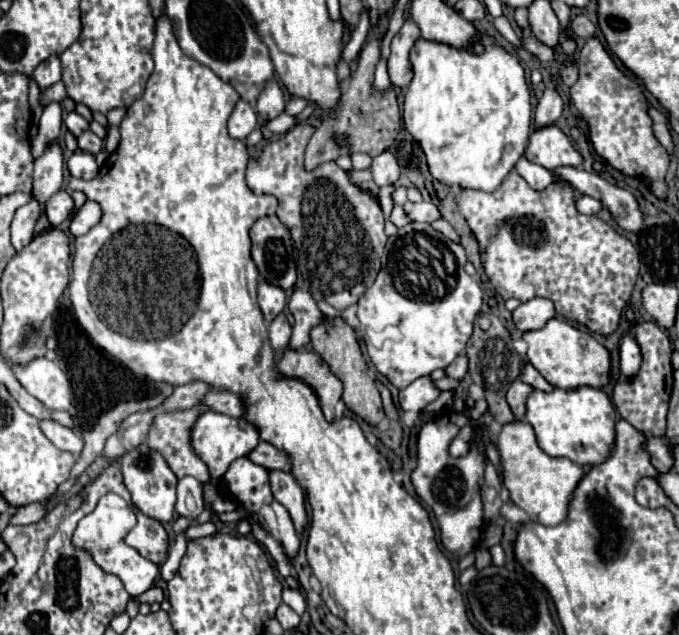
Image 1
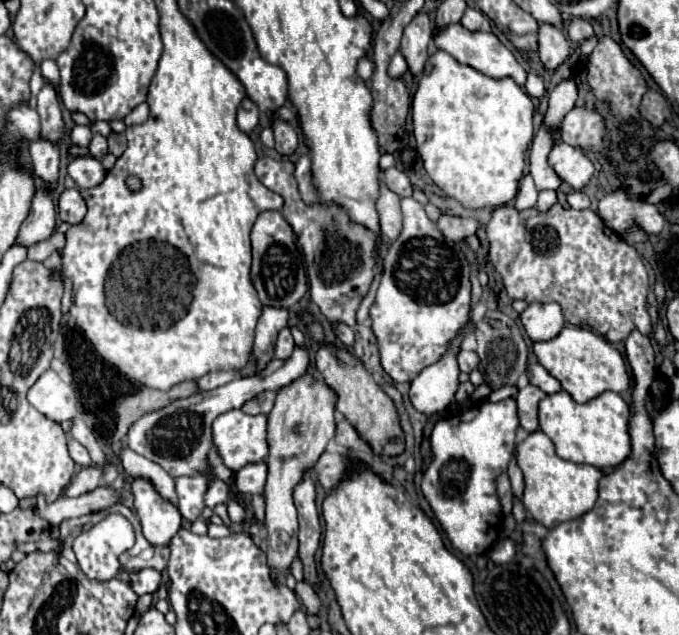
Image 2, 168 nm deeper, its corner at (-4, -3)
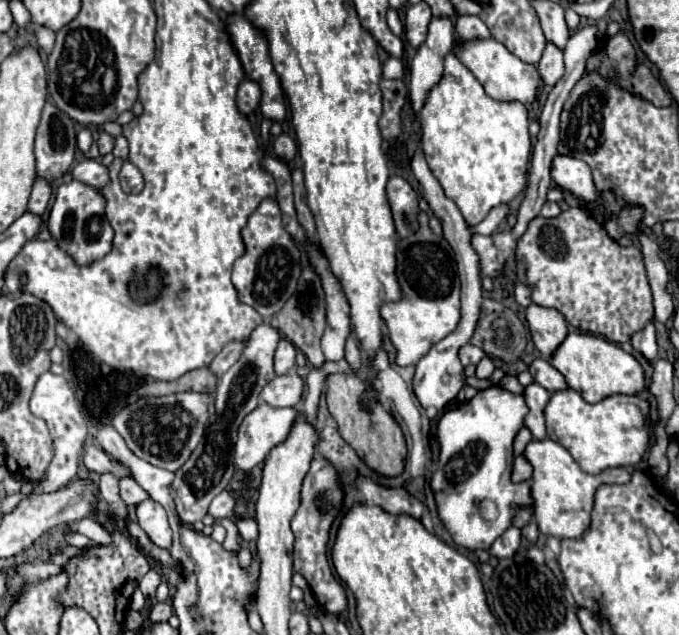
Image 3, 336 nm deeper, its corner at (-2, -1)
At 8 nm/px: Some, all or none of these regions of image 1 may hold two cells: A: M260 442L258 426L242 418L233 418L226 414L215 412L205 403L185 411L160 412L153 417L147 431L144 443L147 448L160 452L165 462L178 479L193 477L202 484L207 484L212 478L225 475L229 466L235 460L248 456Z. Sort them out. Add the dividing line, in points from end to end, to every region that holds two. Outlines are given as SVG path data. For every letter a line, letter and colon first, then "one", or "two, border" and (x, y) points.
A: two, border (209, 410), (202, 412), (195, 420), (191, 429), (191, 444), (212, 477)

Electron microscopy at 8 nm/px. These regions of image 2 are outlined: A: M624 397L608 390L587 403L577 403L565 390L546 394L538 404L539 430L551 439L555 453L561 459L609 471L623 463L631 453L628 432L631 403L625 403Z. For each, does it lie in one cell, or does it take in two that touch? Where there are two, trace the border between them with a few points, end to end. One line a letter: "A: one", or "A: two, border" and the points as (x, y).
A: one

